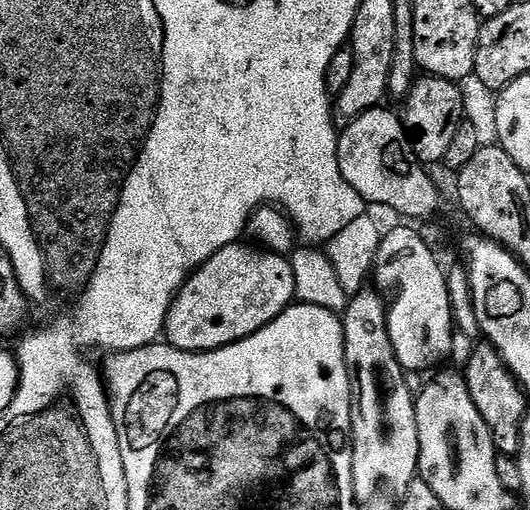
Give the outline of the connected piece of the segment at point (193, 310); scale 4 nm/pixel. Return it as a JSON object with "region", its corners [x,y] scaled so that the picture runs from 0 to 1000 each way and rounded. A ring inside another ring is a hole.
{"region":[[[443,476],[408,492],[400,508],[387,512],[345,551],[313,620],[309,661],[319,675],[336,684],[353,684],[358,692],[434,676],[440,669],[474,661],[477,653],[513,633],[513,625],[528,620],[557,588],[558,551],[553,547],[549,514],[530,496],[506,496],[477,478],[457,478]]]}

